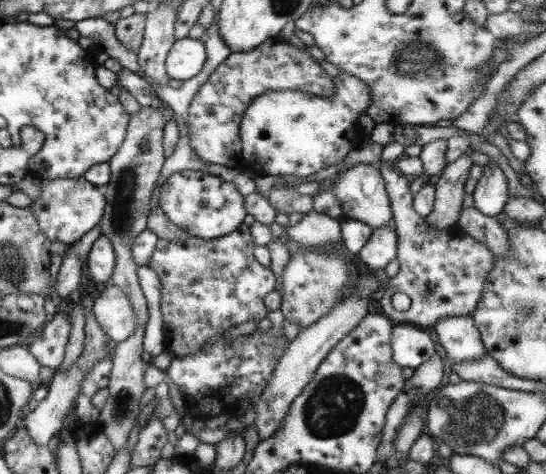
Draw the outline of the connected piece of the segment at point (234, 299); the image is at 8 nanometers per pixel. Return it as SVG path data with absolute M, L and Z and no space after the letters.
M244 224L230 234L210 240L189 236L184 241L158 240L144 267L154 271L163 287L159 303L162 339L164 349L172 357L193 354L228 328L266 317L264 297L276 290L278 279L269 268L255 261L254 247L249 227Z

